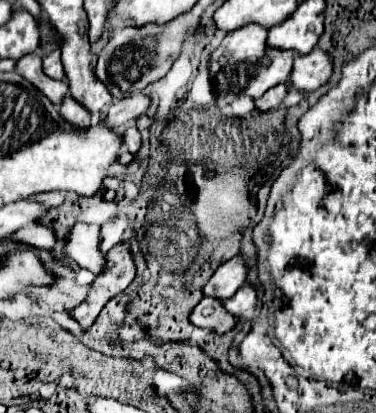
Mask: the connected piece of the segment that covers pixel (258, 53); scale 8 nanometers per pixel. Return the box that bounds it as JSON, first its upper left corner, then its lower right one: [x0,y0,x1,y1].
[211,24,293,98]

